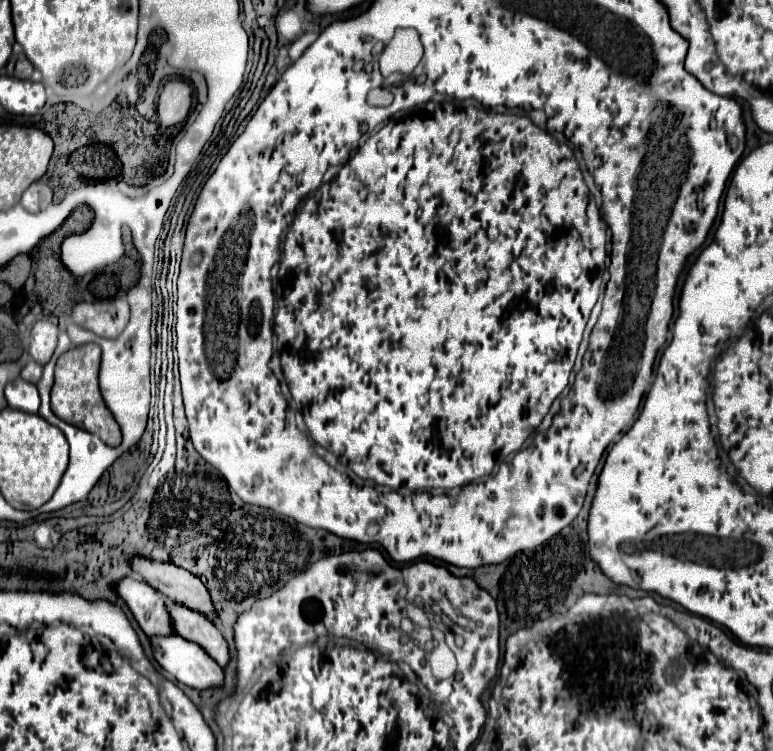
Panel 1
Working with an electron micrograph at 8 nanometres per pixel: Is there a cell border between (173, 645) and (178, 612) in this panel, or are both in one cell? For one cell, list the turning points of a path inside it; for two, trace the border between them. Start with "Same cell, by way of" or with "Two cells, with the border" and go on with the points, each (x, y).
Two cells, with the border (174, 633), (201, 646), (219, 666), (223, 667)

